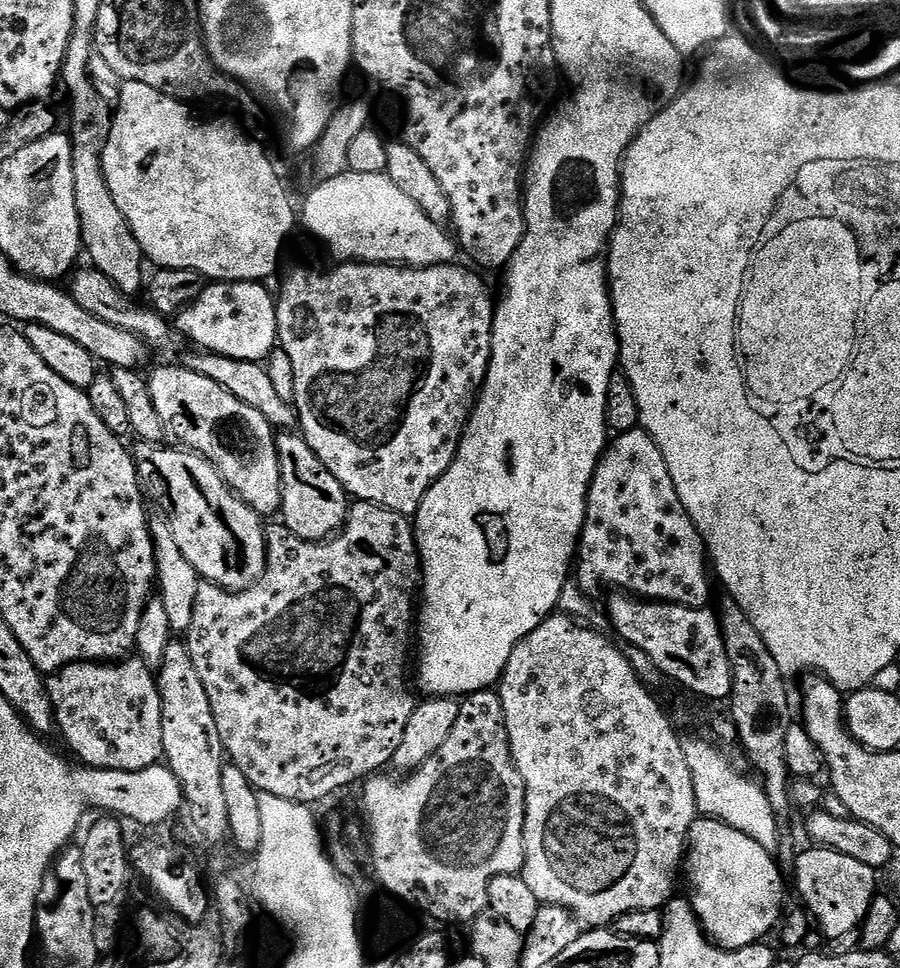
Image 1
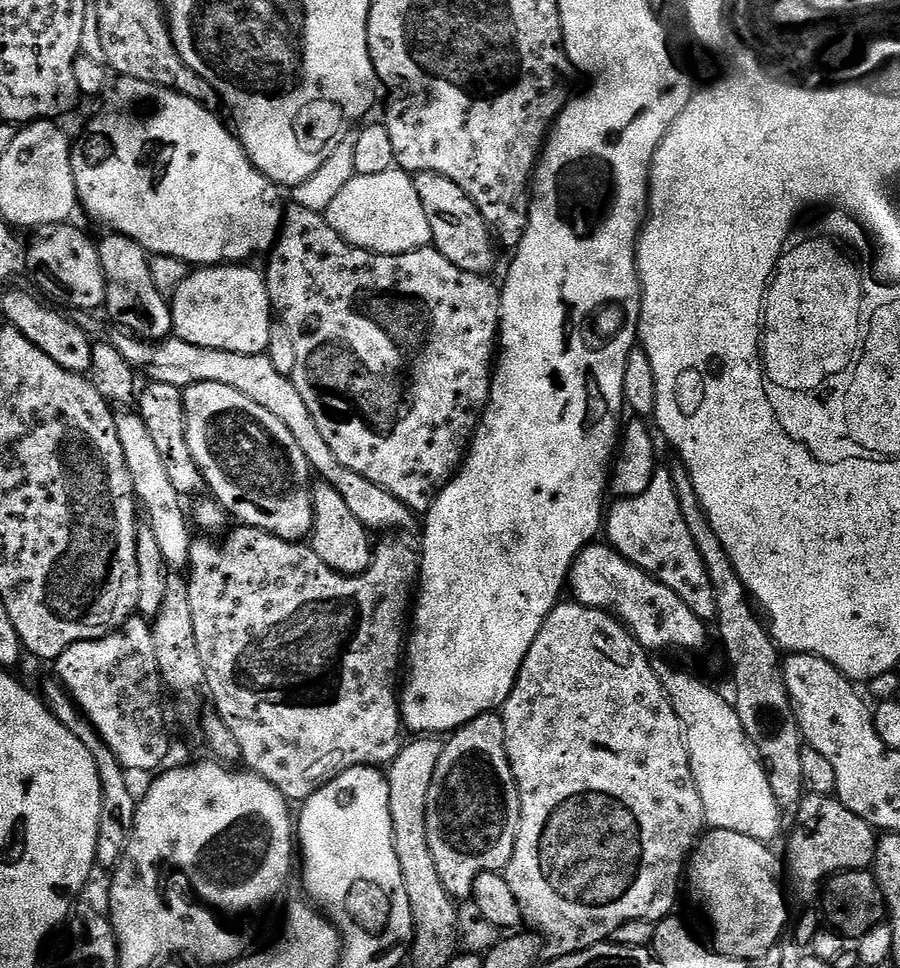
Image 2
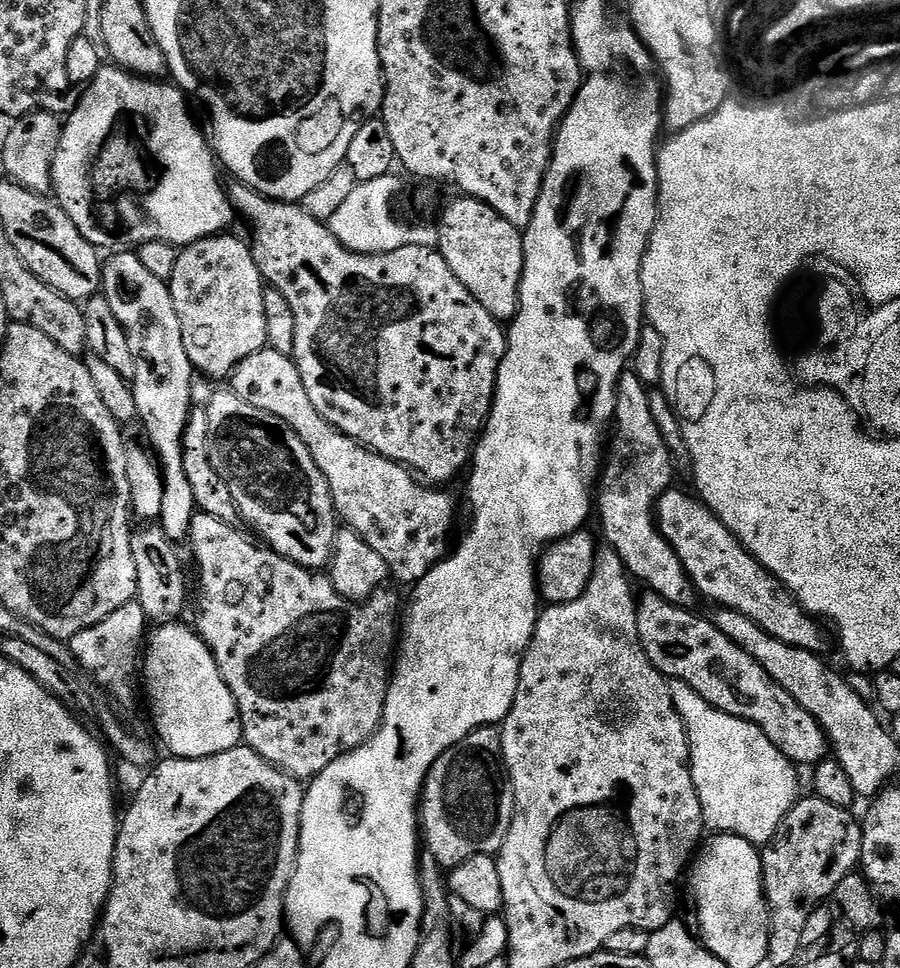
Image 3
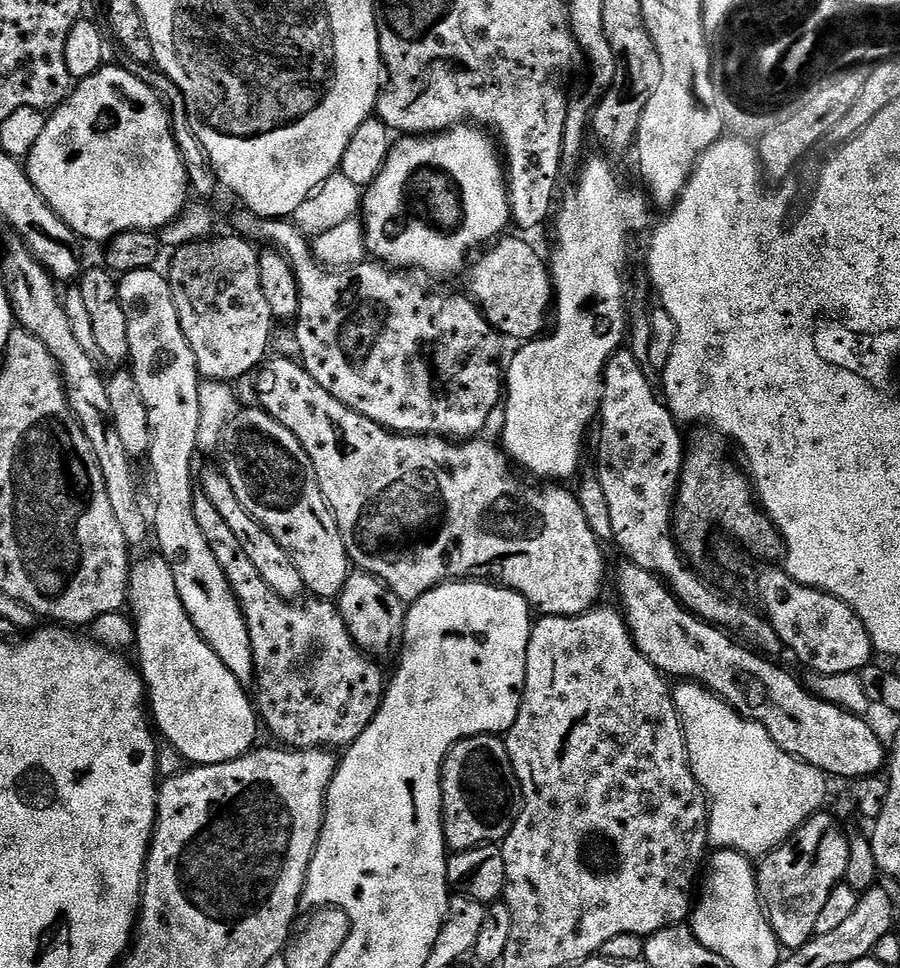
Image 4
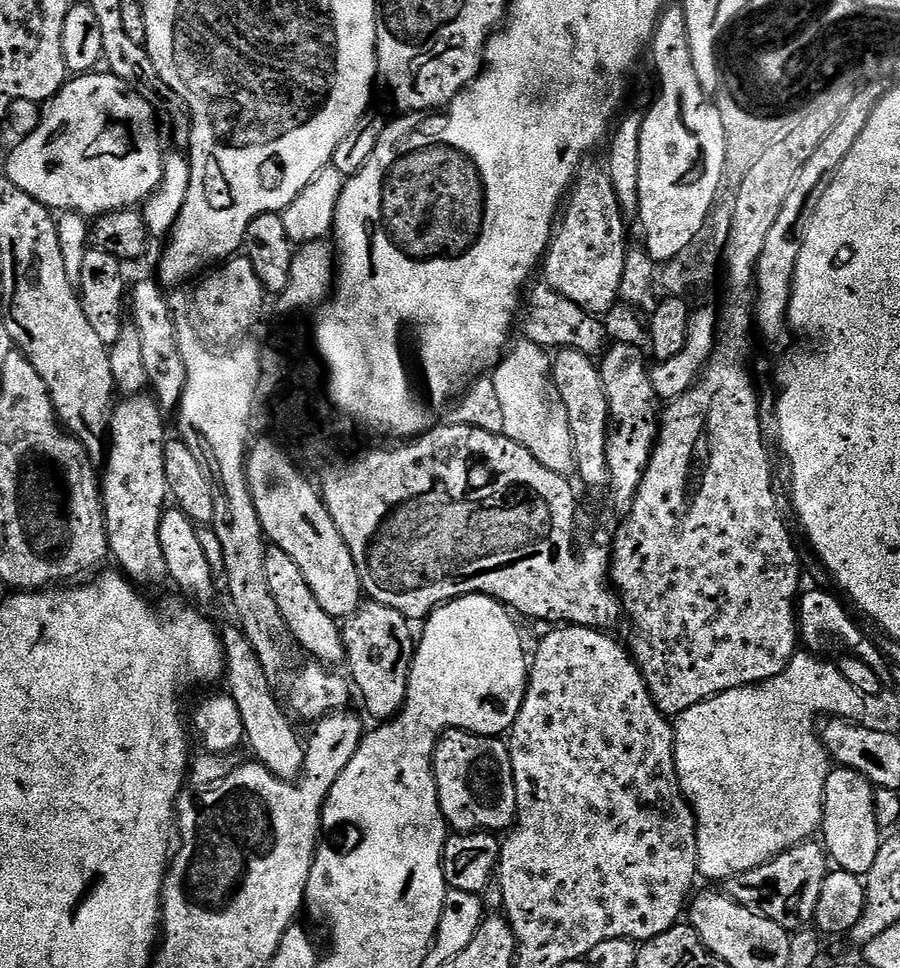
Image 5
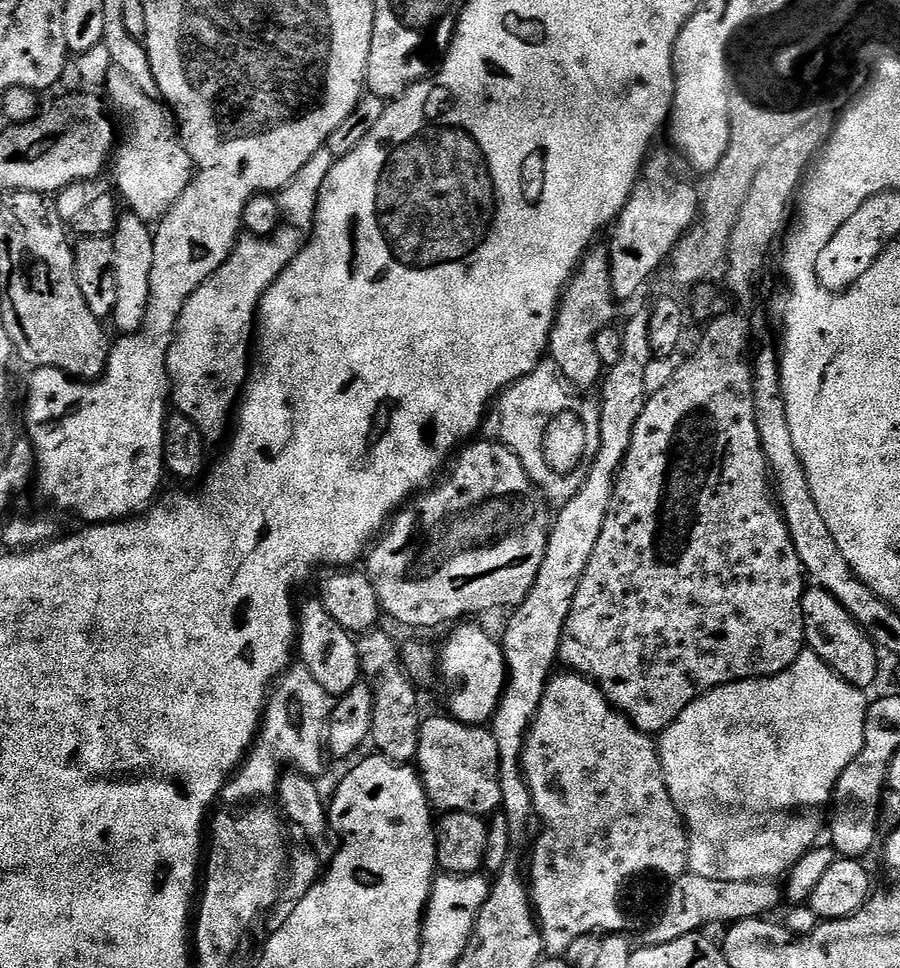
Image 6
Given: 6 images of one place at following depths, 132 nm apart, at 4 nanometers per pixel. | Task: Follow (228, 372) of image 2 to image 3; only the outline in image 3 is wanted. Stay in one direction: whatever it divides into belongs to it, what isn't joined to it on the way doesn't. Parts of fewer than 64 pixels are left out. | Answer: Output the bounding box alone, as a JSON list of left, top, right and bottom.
[230,346,456,586]

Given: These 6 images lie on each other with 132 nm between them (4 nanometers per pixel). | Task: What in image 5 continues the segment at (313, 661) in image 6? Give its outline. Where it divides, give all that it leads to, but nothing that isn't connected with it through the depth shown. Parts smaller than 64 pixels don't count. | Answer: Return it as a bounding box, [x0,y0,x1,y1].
[264,546,345,666]

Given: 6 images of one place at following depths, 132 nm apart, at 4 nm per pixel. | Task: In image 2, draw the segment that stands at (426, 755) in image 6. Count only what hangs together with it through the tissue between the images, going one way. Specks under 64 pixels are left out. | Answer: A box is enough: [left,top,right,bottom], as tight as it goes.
[426,711,520,902]

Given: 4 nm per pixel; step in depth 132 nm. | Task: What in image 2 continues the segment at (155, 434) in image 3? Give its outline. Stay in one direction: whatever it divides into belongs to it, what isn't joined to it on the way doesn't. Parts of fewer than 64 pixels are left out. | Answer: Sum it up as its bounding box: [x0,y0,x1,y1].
[98,234,172,342]

